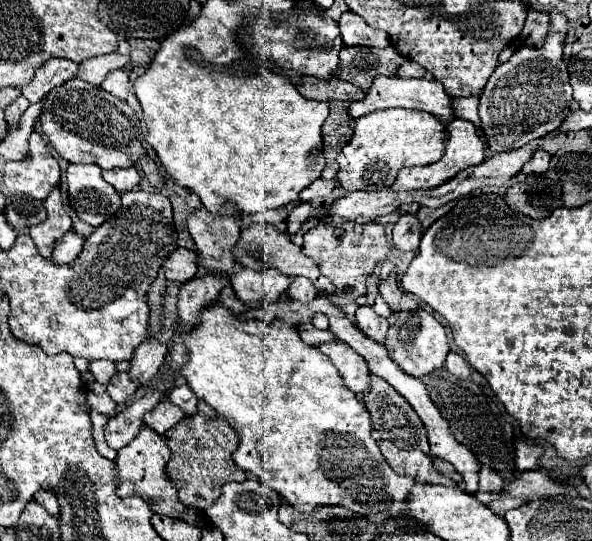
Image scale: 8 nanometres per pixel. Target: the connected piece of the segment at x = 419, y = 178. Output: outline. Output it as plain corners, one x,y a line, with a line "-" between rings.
453,119
447,125
447,141
445,141
445,155
441,161
425,165
425,167
407,167
403,171
399,171
397,181
391,185
391,191
399,193
399,191
417,191
417,189
433,189
437,185
443,185
447,179
453,179
459,171
479,165
485,159
485,143
479,139
477,129
473,123
465,121
465,119

